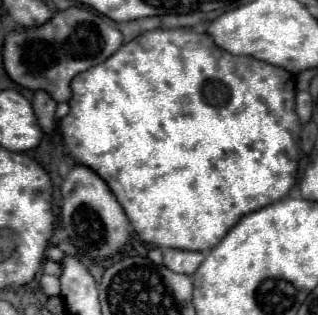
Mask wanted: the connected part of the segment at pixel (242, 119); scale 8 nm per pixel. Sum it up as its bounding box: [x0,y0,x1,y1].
[59,28,299,252]

